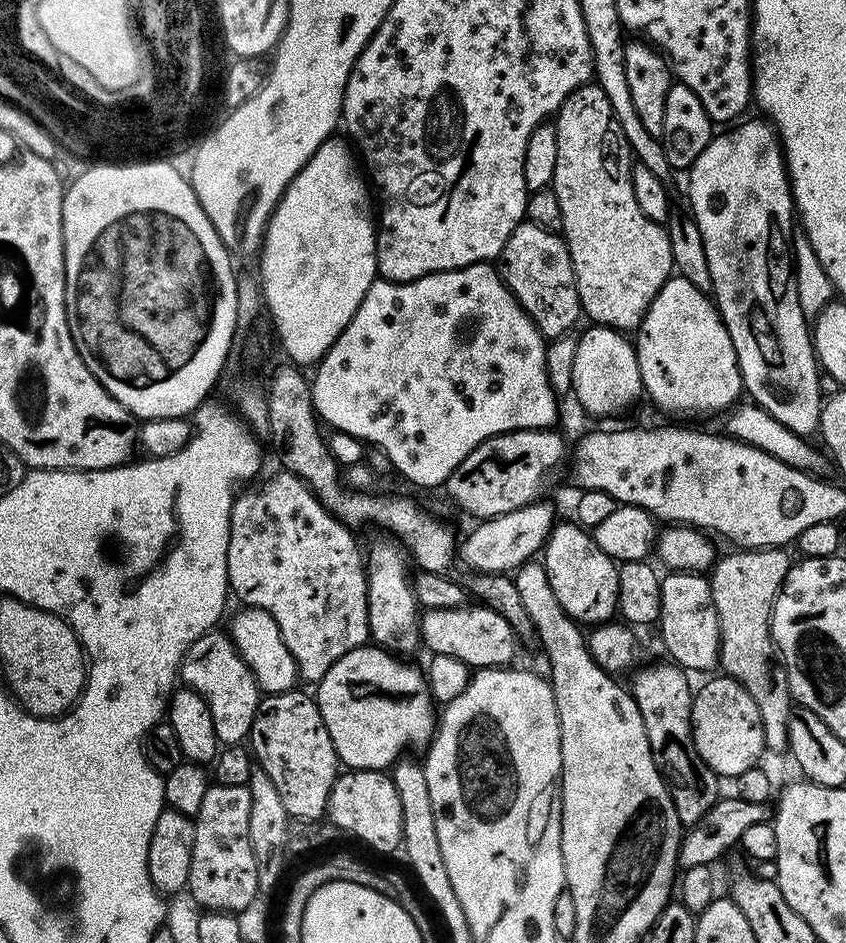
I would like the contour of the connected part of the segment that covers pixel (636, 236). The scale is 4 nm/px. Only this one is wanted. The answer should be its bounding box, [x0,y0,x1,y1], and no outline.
[550,82,674,334]

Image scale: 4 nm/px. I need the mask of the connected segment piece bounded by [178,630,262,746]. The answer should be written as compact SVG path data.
M213 630L202 638L198 638L186 650L184 661L180 663L178 676L187 687L193 688L199 696L210 706L210 718L214 718L214 730L217 741L221 745L244 744L251 737L252 723L262 699L259 686L256 685L254 674L246 666L246 662L232 644L232 637L227 631Z

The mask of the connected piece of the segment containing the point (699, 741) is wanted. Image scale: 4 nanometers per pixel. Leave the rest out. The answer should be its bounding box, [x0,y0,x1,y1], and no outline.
[692,674,766,778]

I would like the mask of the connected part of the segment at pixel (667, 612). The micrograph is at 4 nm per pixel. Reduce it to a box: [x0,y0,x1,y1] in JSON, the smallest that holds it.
[658,571,720,672]

